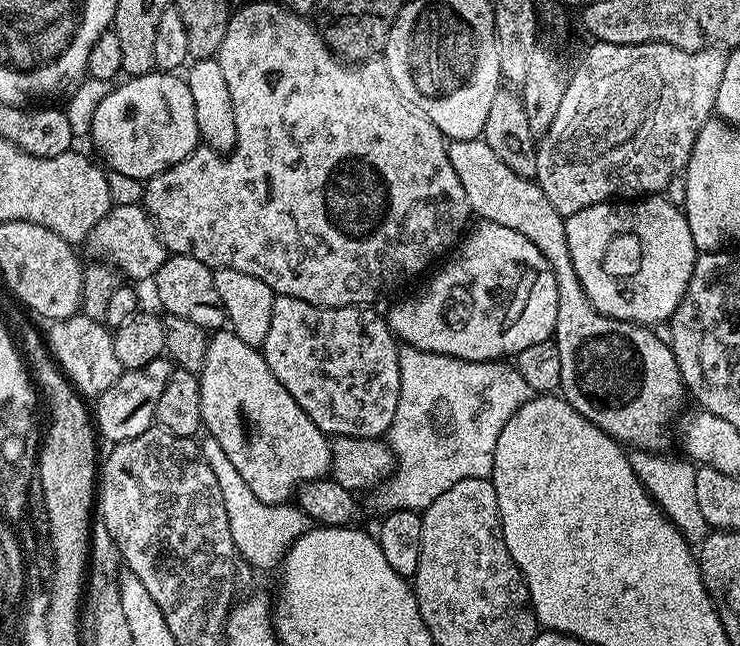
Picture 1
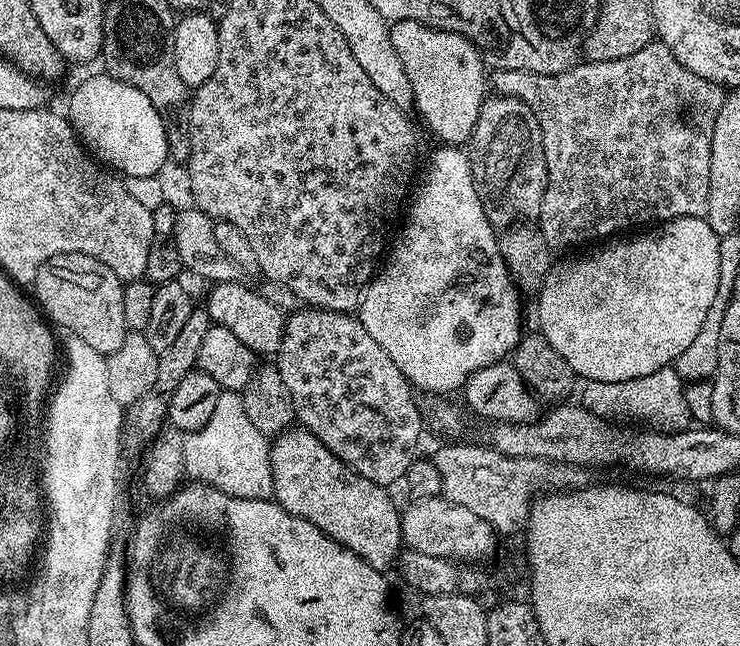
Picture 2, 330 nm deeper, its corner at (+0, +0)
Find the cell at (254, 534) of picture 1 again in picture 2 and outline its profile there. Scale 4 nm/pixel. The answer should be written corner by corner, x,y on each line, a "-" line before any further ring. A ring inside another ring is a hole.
227,390
221,391
218,403
214,405
214,414
210,414
210,420
204,426
199,428
197,432
189,432
185,435
184,445
182,446
182,458
184,459
184,471
187,479
192,482
199,482
201,484
209,484
218,490
222,490
226,494
230,494
234,498
254,498
255,500
271,500
273,499
272,491
274,490
274,478
272,477
272,466
270,454
272,453
270,447
269,437
262,434
262,430
258,430
258,426
254,426
254,422
250,422
249,416
246,415
244,409
244,401
240,392
230,392

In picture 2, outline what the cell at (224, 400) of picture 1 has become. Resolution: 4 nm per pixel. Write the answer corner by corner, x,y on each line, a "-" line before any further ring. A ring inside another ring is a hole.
293,426
287,432
280,433
270,444
272,477
274,478
274,490
272,491
276,503
282,505
287,512
318,526
334,542
354,550
370,566
381,570
397,563
402,551
402,526
400,525
401,509
396,509
392,496
387,487
382,484
370,482
370,478
362,478
346,462
342,462
322,442
303,426

